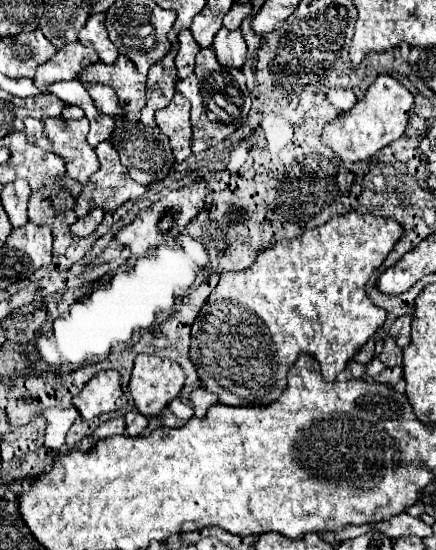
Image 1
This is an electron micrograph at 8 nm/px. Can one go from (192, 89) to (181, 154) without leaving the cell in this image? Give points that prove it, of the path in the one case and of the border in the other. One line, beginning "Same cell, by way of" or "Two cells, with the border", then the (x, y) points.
Two cells, with the border (175, 91), (180, 92), (191, 104), (192, 141), (190, 146), (192, 155)

